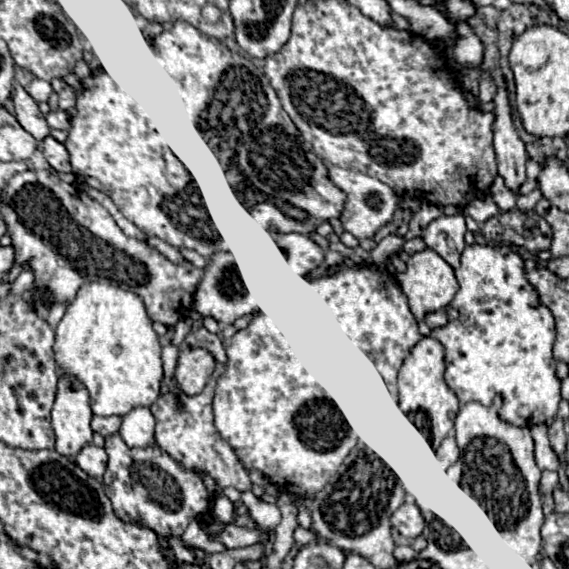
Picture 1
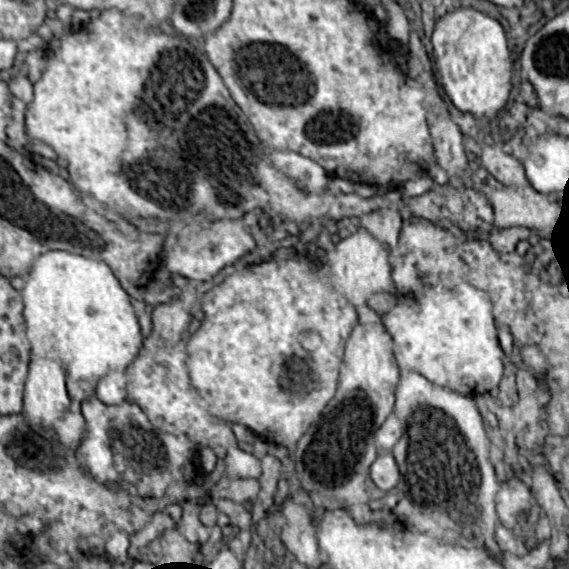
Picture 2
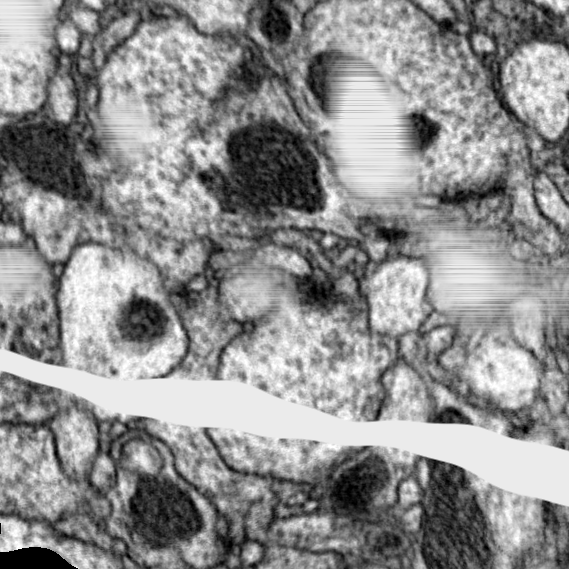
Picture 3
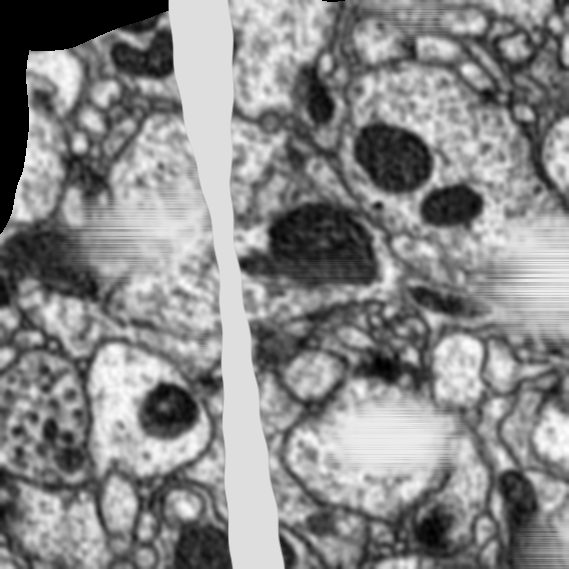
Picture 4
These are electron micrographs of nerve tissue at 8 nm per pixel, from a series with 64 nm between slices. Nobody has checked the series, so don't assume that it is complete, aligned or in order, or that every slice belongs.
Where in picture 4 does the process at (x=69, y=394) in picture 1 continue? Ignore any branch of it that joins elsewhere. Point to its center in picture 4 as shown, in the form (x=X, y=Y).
(x=120, y=508)

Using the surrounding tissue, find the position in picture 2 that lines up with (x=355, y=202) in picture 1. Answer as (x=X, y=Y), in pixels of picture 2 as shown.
(x=286, y=184)

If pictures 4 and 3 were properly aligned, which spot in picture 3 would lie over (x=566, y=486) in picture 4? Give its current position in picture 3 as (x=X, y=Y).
(x=505, y=421)

